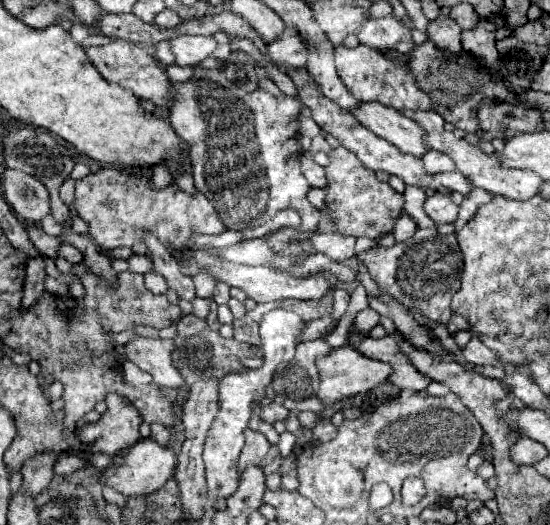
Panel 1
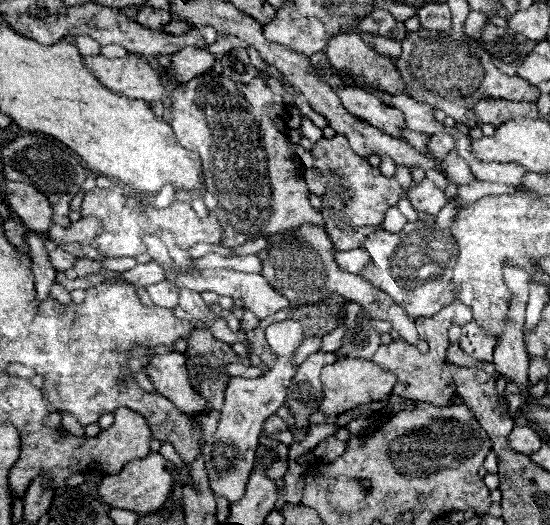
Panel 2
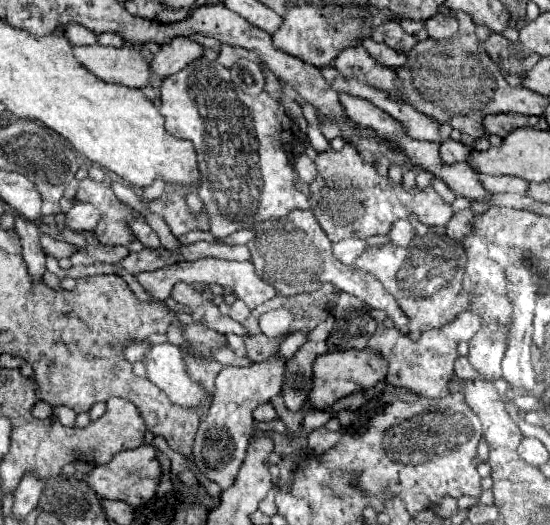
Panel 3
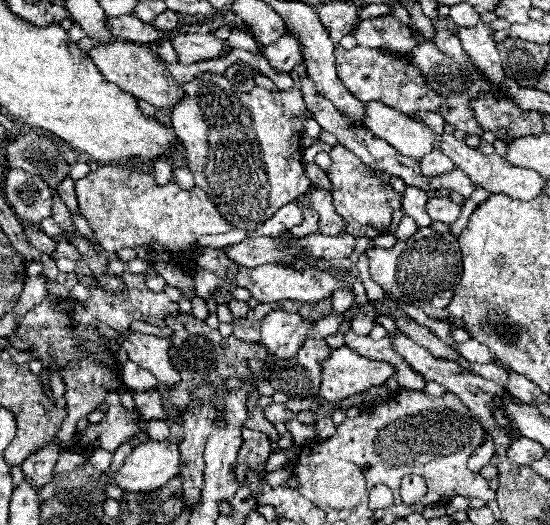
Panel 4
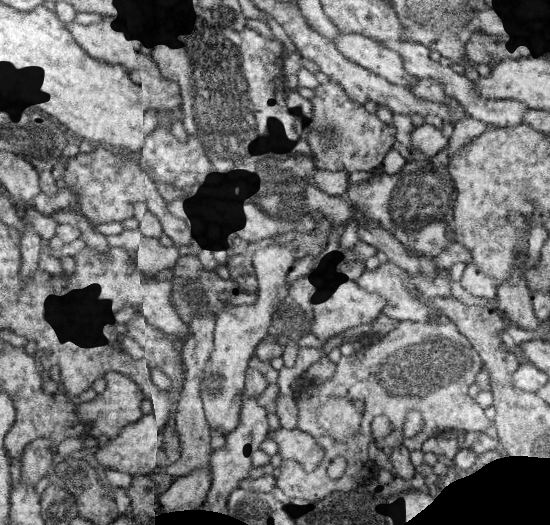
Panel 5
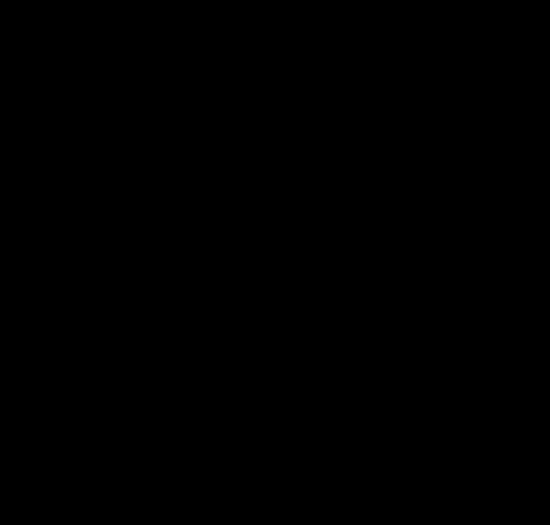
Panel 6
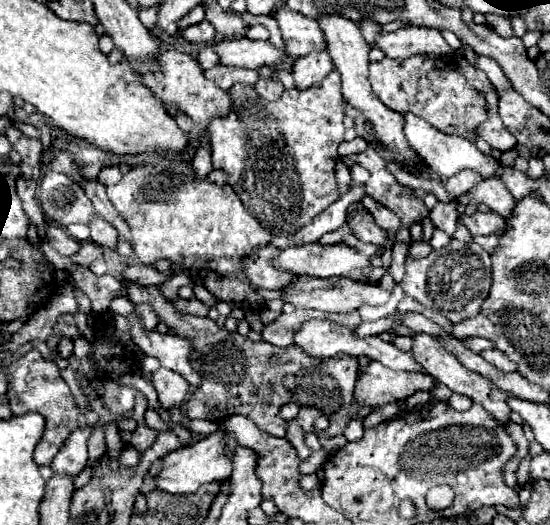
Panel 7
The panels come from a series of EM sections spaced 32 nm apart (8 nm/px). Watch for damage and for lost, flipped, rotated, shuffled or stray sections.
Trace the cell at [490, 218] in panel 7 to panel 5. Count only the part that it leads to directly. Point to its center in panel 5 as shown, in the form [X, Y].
[426, 139]

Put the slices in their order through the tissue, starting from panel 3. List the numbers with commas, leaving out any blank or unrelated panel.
3, 2, 5, 1, 4, 7

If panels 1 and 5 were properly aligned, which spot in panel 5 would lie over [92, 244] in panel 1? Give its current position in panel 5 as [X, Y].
[85, 222]

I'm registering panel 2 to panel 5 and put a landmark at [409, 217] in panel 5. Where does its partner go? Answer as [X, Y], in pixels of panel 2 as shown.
[408, 275]

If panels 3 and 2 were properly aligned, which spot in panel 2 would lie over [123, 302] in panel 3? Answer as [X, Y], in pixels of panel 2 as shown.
[131, 313]

